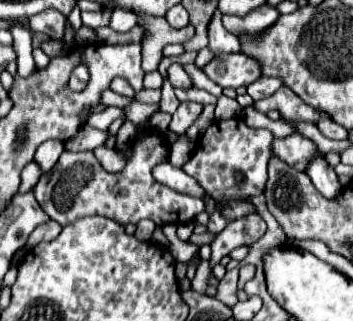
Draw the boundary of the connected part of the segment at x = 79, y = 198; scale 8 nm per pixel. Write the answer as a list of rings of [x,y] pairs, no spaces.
[[[144,128],[142,136],[128,148],[128,164],[118,174],[108,174],[102,170],[94,154],[90,152],[68,152],[64,150],[58,164],[40,176],[40,182],[34,188],[34,196],[40,208],[58,224],[68,226],[84,216],[106,216],[118,220],[118,224],[138,224],[148,218],[154,224],[184,224],[190,222],[196,214],[205,210],[202,200],[170,190],[168,186],[158,184],[150,170],[158,162],[168,160],[168,144],[154,128]]]

